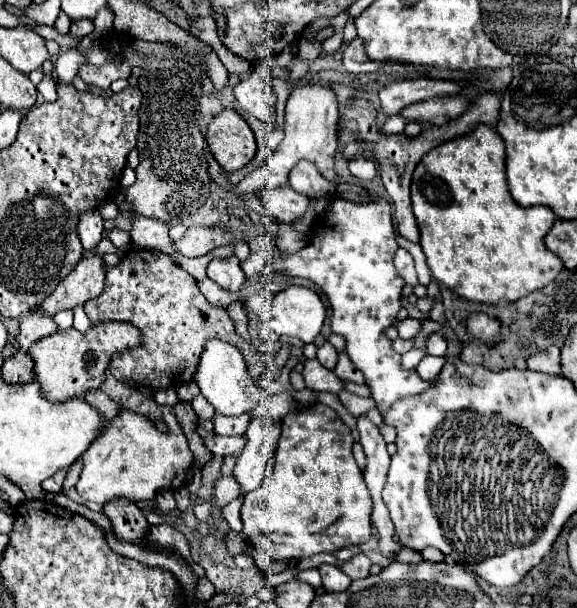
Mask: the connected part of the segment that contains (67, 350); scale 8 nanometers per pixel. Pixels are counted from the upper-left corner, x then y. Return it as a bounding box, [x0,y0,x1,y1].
[30,322,140,402]

